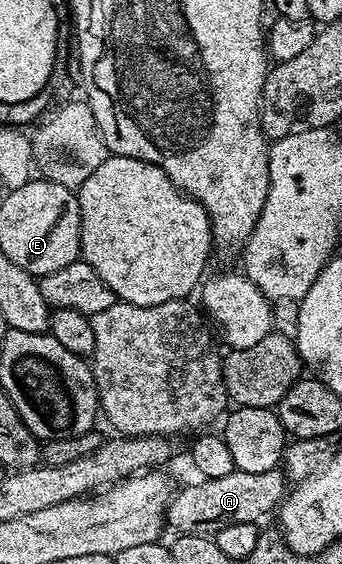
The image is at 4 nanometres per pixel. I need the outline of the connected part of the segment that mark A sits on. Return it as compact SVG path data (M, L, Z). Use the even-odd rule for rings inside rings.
M276 468L269 472L241 472L234 470L229 476L217 476L216 478L203 478L195 480L192 486L187 486L183 491L176 493L167 505L166 525L175 529L176 535L181 534L205 534L214 536L225 524L245 524L246 522L258 523L267 513L274 511L282 503L285 497L285 475L282 469Z

